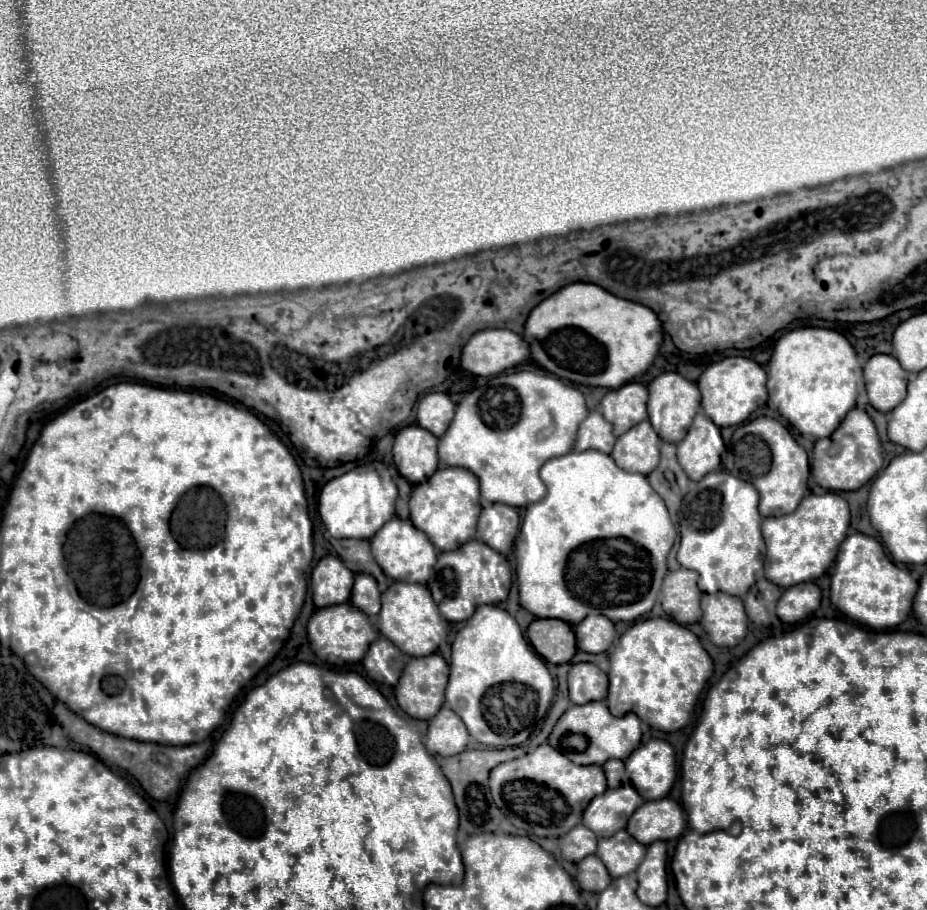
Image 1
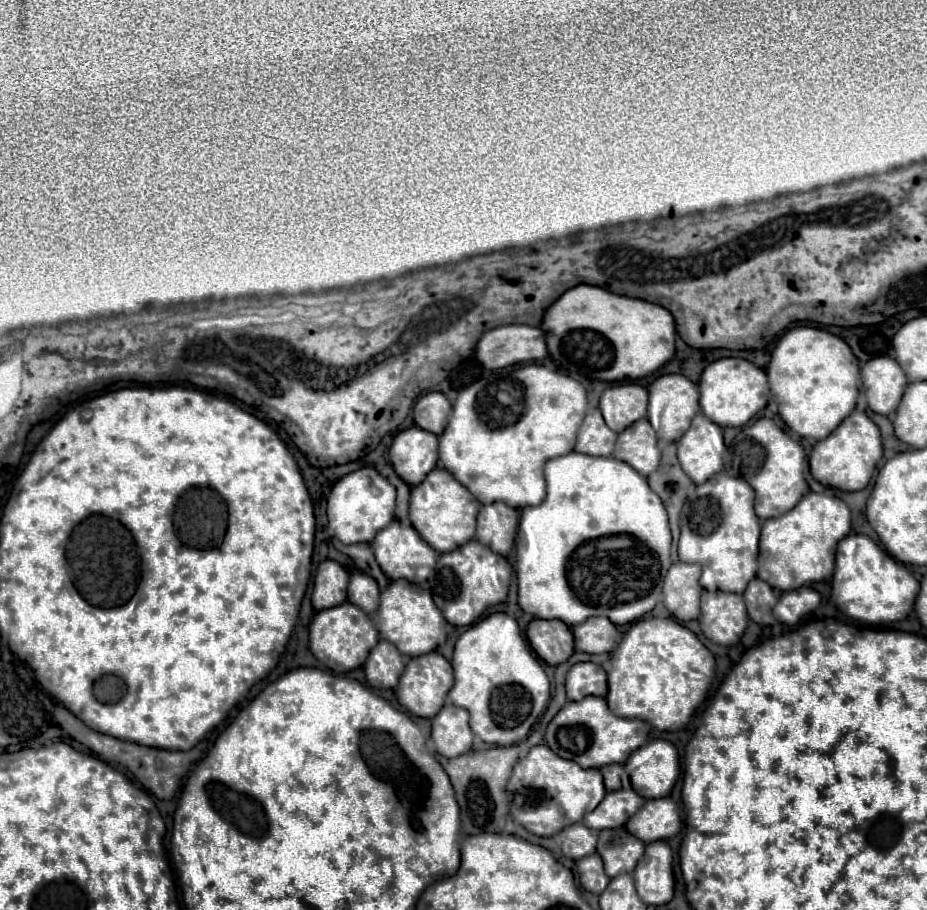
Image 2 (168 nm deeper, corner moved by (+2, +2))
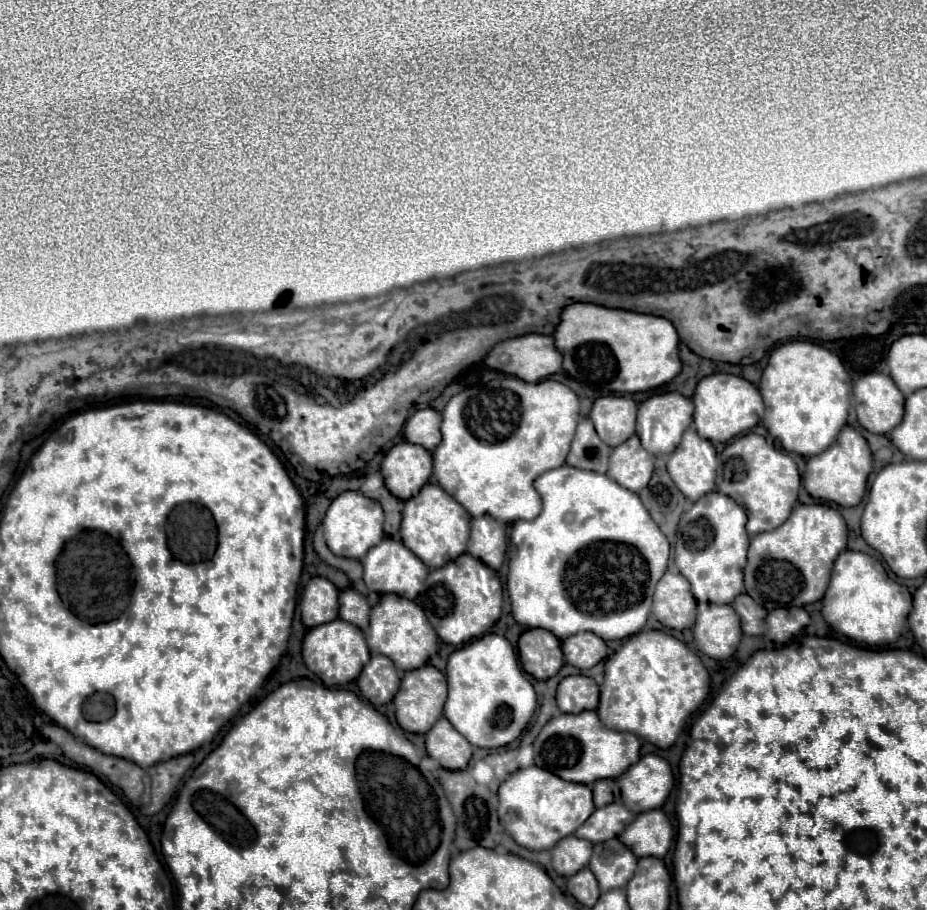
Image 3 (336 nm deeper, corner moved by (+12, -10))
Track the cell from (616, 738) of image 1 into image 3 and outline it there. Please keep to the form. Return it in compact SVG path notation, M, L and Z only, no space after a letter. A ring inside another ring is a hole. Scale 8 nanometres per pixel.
M584 710L580 714L560 714L552 718L538 734L534 740L534 754L536 754L536 766L568 780L568 782L578 782L578 784L592 784L594 780L600 778L618 778L628 770L628 766L636 764L640 758L640 740L634 734L620 734L616 730L608 730L600 720L598 714L592 710Z

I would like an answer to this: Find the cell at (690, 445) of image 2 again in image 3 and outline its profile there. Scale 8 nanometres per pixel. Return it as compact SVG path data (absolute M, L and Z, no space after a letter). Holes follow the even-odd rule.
M688 428L680 446L668 460L668 474L678 490L692 502L716 490L716 450L700 438L694 428Z

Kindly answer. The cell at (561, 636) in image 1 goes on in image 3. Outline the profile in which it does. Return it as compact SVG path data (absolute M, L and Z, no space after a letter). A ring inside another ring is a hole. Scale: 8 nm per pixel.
M540 628L526 630L520 636L518 654L522 668L538 680L552 678L564 664L560 640L552 632Z

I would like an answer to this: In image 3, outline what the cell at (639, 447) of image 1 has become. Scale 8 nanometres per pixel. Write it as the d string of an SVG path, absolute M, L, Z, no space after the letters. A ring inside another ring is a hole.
M638 436L628 438L624 444L616 446L610 454L608 476L632 492L640 492L642 488L648 486L652 470L654 456L640 446Z

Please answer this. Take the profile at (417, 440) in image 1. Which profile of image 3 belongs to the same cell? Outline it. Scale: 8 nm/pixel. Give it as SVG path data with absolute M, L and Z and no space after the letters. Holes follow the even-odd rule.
M400 442L382 460L380 472L392 494L400 500L412 498L432 474L432 456L426 448Z

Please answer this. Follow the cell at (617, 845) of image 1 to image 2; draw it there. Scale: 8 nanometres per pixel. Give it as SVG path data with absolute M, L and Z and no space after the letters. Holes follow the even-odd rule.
M626 828L602 830L598 840L598 854L606 866L606 874L616 878L618 874L630 874L644 854L644 842L638 842Z

